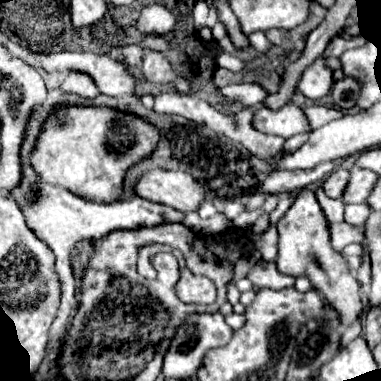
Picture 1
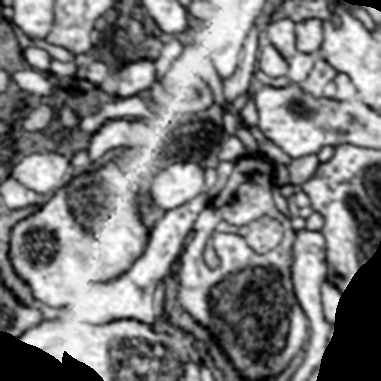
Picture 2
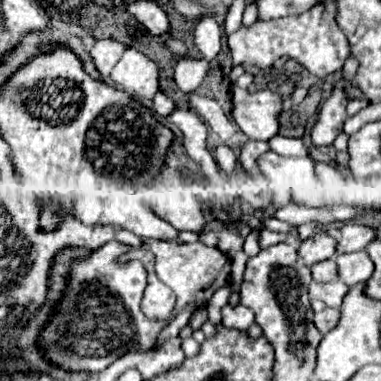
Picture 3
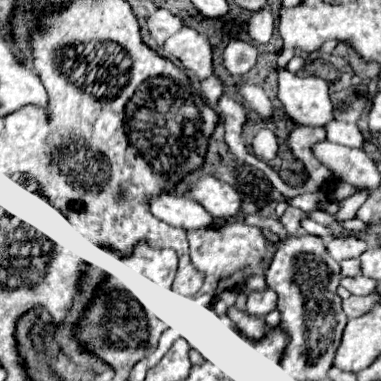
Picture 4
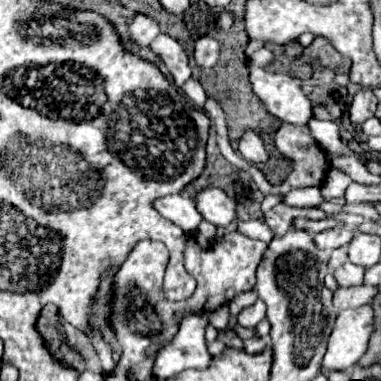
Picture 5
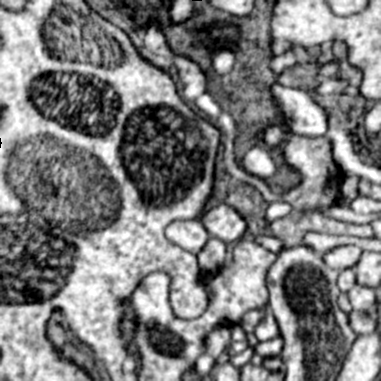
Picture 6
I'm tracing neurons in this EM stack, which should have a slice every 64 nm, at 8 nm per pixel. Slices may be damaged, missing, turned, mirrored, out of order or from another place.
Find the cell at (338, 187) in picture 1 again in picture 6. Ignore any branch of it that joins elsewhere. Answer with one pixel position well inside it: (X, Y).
(340, 258)

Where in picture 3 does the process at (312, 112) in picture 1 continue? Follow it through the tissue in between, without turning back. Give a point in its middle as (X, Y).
(328, 176)

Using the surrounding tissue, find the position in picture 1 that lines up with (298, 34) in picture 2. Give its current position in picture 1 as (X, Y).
(378, 190)

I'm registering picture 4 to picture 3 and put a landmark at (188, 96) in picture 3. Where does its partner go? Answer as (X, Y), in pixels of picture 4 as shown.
(232, 81)

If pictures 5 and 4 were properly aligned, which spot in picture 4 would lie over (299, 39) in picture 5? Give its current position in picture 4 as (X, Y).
(328, 39)

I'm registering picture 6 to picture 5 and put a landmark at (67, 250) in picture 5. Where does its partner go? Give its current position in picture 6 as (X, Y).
(75, 264)

